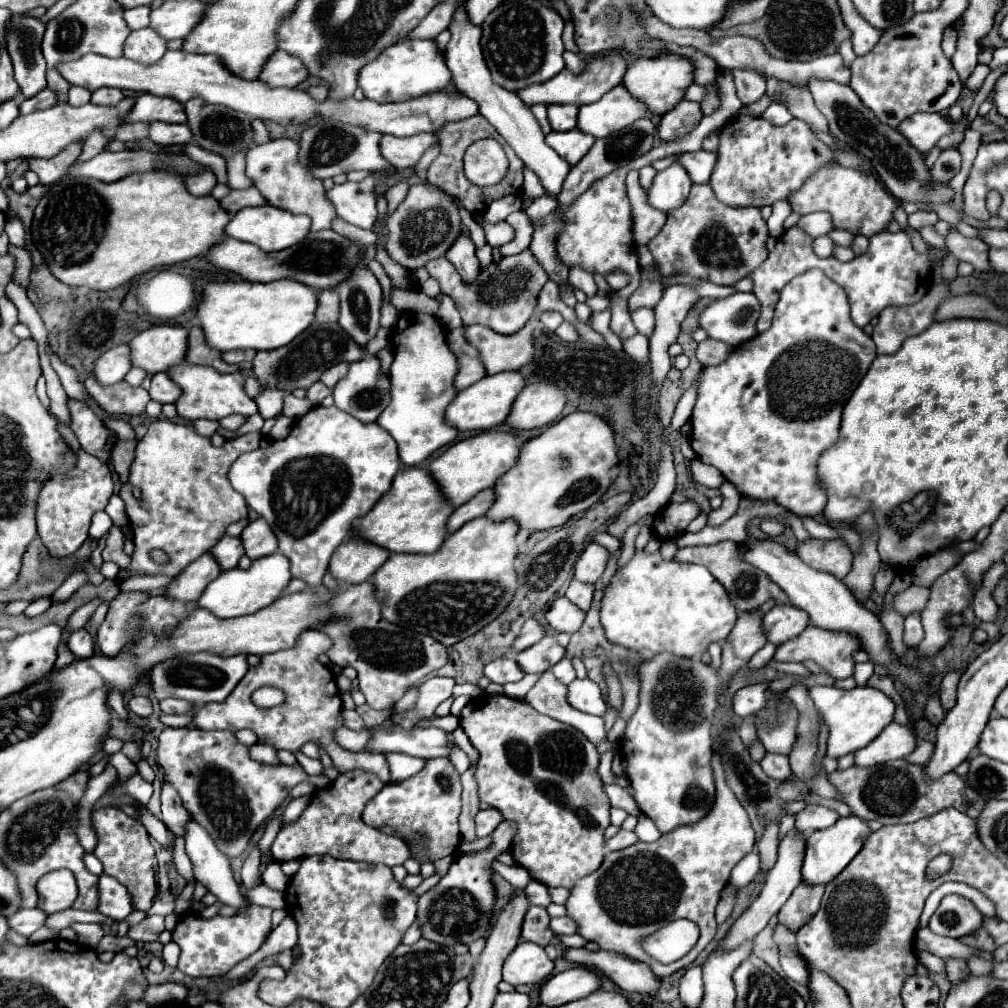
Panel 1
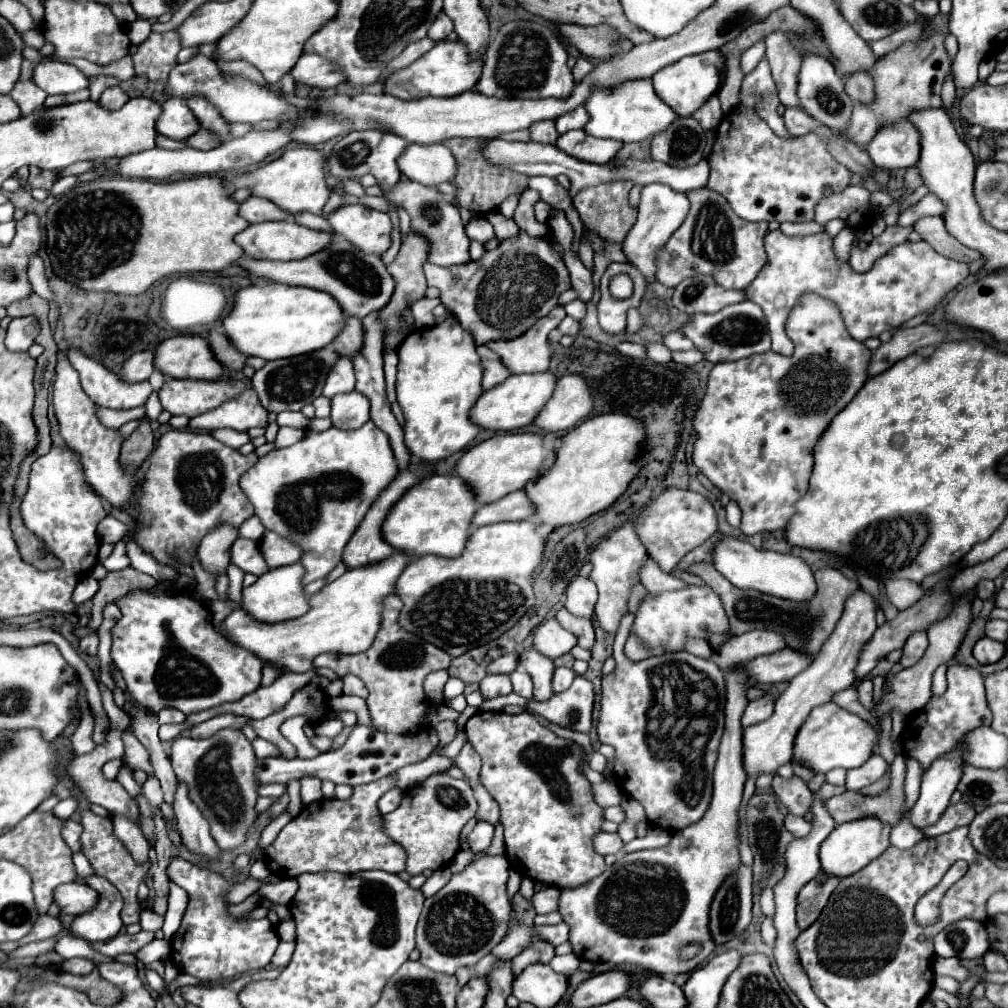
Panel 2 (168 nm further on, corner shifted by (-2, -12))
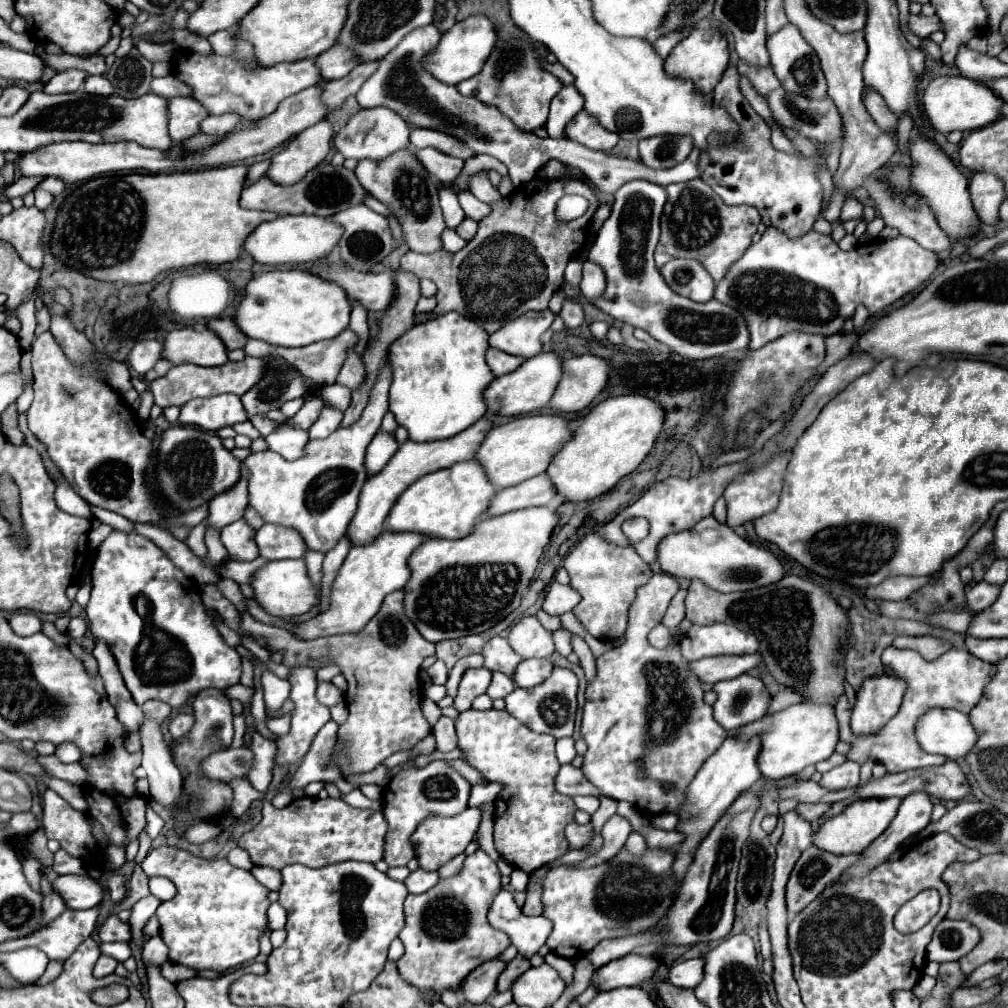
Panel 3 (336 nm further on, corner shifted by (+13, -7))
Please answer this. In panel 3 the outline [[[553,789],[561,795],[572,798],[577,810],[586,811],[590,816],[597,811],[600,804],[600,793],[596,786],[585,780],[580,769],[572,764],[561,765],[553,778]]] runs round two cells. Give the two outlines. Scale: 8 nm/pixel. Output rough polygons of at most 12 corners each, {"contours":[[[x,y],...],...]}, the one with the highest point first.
{"contours":[[[561,765],[553,789],[570,798],[600,797],[581,770]],[[576,795],[571,798],[577,810],[592,816],[601,805],[599,798]]]}

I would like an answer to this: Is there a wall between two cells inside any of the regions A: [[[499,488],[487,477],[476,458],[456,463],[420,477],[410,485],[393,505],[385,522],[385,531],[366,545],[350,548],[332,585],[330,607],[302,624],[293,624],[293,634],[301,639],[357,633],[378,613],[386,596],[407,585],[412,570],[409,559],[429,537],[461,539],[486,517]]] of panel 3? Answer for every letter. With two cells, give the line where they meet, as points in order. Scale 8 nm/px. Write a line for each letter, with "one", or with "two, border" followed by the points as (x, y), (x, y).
A: two, border (385, 530), (413, 531), (423, 533), (427, 537)

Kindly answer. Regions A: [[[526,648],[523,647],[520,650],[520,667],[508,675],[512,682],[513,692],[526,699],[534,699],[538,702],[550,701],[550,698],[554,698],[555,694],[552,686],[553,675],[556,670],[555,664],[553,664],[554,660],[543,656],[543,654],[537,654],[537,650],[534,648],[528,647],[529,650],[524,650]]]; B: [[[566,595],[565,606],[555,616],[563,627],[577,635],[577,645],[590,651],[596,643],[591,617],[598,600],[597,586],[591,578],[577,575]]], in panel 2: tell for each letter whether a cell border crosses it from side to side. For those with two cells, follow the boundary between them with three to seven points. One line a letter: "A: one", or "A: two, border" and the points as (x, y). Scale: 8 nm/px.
A: two, border (520, 667), (530, 676), (532, 681), (532, 698)
B: two, border (564, 608), (574, 615), (590, 617)

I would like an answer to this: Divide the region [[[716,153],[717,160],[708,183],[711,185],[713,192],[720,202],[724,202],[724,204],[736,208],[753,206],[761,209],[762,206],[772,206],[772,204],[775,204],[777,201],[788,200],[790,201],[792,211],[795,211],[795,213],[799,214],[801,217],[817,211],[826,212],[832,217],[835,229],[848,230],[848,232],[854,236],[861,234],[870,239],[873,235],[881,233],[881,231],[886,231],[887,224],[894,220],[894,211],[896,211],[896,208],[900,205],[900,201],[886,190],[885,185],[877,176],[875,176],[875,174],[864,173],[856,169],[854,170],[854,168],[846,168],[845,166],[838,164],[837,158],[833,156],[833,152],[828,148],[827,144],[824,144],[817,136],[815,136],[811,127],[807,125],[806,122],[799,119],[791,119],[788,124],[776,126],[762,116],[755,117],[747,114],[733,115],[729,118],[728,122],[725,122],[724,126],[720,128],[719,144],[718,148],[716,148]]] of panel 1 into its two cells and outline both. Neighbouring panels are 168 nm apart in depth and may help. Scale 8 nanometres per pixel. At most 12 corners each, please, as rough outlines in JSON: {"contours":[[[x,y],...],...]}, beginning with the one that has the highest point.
{"contours":[[[731,116],[708,183],[736,208],[838,164],[806,122]],[[821,167],[790,195],[801,217],[869,239],[886,231],[900,201],[875,174]]]}

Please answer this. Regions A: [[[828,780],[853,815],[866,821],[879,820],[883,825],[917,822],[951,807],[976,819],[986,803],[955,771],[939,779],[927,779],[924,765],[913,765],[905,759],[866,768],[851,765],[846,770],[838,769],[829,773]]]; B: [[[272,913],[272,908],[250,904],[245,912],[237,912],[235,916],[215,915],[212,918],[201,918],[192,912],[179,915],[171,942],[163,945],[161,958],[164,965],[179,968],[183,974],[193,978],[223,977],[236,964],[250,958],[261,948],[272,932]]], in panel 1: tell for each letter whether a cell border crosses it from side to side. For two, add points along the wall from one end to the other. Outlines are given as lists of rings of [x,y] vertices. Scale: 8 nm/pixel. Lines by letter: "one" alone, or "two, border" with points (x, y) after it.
A: one
B: two, border (172, 939), (180, 949), (177, 966)

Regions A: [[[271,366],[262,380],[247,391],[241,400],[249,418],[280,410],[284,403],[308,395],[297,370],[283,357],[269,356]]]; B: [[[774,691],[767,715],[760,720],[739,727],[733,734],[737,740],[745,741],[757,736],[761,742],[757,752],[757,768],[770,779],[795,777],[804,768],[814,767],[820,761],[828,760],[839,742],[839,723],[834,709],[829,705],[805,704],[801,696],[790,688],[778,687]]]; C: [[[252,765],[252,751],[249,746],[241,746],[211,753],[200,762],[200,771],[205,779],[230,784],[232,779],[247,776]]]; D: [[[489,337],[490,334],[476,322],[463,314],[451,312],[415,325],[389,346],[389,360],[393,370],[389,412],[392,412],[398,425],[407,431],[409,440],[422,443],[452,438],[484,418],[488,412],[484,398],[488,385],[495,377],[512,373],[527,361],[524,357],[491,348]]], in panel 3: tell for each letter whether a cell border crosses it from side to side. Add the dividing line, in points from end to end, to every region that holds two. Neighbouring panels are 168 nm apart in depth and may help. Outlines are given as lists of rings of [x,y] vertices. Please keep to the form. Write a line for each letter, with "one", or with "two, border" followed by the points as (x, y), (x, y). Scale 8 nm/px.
A: one
B: two, border (801, 701), (784, 708), (767, 714)
C: one
D: two, border (491, 348), (485, 353), (485, 361), (495, 376)

